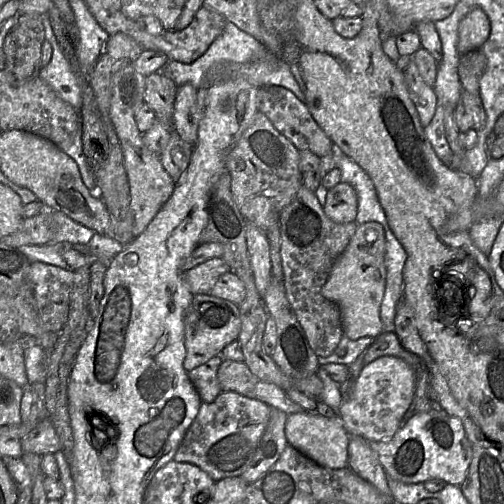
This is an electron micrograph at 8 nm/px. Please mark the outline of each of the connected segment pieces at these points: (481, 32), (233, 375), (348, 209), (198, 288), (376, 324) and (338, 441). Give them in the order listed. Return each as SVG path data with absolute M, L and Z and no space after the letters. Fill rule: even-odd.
M479 7L473 8L459 25L457 50L462 56L480 48L489 38L491 24L487 14Z
M223 359L217 377L222 391L232 391L253 398L253 390L260 381L244 362Z
M344 182L328 189L325 193L323 210L335 223L344 224L355 221L358 210L355 189Z
M217 257L183 272L183 277L192 295L210 294L218 278L228 271L226 261Z
M378 222L357 225L349 244L335 261L321 294L334 302L341 314L343 334L350 340L362 337L376 338L383 332L380 307L386 285L386 239L383 226Z
M301 412L287 415L285 428L287 443L309 457L318 465L341 469L348 466L348 443L350 434L339 418L328 418L317 412Z

